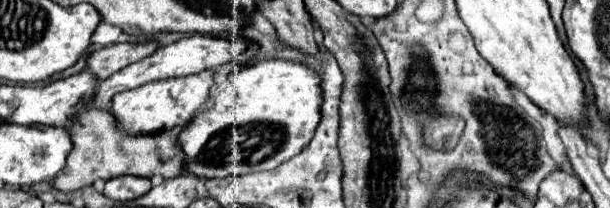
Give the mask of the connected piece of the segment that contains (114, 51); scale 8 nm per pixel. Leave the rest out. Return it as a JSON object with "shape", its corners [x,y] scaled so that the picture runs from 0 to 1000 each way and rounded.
{"shape":[[[254,207],[179,216],[179,226],[152,245],[143,274],[143,332],[166,389],[166,380],[175,380],[175,370],[189,361],[192,341],[205,332],[208,313],[244,274],[251,245],[254,245]]]}

